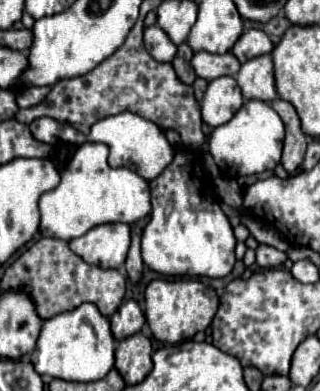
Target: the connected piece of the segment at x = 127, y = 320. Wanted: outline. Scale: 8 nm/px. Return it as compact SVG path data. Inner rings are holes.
M124 301L120 305L120 309L110 317L110 329L114 339L126 339L134 333L138 333L142 329L142 325L146 323L144 313L140 311L136 301Z

